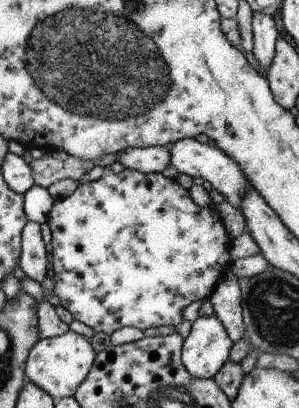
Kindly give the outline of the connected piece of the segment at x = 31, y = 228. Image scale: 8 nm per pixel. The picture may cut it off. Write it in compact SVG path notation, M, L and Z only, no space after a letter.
M28 221L22 229L21 269L25 275L41 283L47 277L47 248L41 238L41 227L38 223Z

